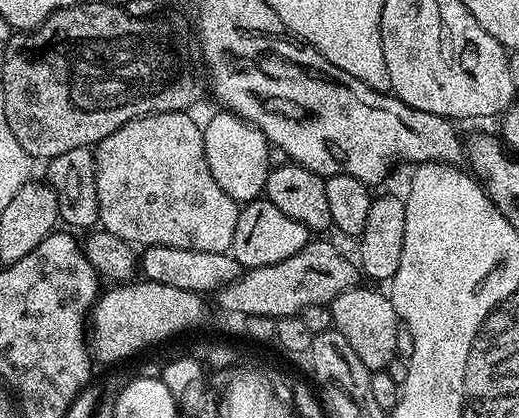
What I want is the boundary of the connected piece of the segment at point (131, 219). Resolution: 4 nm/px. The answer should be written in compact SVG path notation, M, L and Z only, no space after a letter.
M152 113L128 121L95 146L95 187L99 195L100 228L134 247L162 245L187 251L227 253L233 248L239 202L231 199L211 175L203 147L203 129L184 113Z

